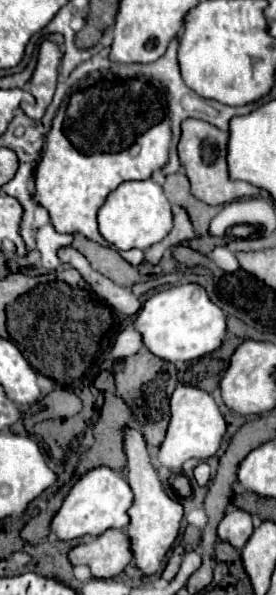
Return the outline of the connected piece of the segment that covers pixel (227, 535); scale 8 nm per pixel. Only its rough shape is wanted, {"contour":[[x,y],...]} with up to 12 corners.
{"contour":[[232,507],[218,537],[242,549],[254,533],[252,515]]}

